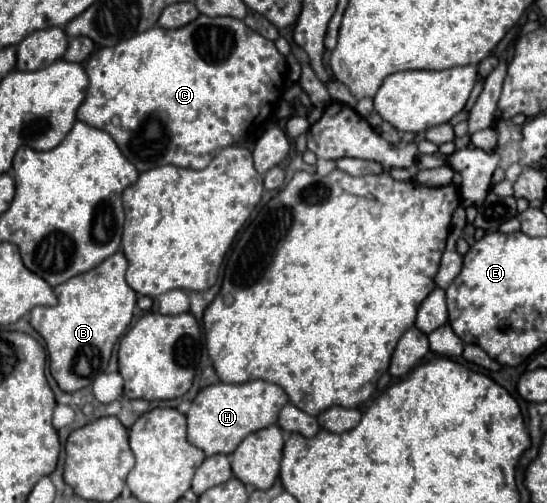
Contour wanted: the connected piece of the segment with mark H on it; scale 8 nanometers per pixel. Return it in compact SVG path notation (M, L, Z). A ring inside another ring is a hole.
M252 380L244 384L212 384L194 398L188 410L188 440L204 450L206 456L232 454L236 446L250 434L278 422L278 412L288 402L286 392L276 384L264 380Z

